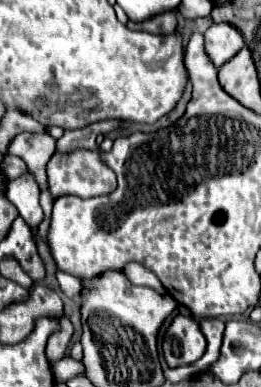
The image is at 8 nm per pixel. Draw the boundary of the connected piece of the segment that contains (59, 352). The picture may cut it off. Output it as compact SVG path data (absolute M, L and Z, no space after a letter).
M55 317L55 321L59 323L59 329L55 333L51 333L49 341L47 341L47 359L49 361L57 361L65 355L65 349L73 335L73 325L67 317Z

